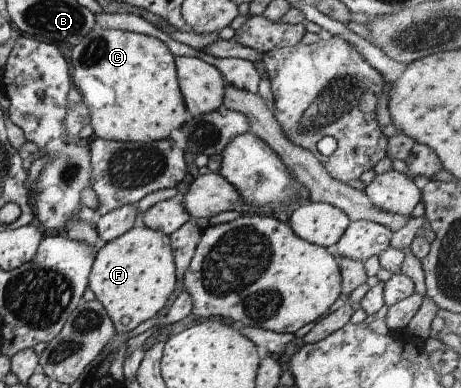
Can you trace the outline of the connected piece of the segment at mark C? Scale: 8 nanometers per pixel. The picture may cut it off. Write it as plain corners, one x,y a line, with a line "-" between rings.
99,25
73,46
73,83
82,95
83,104
89,109
90,124
97,138
121,142
156,142
170,139
171,131
181,128
189,116
177,81
173,57
167,45
155,37
120,29
105,29

